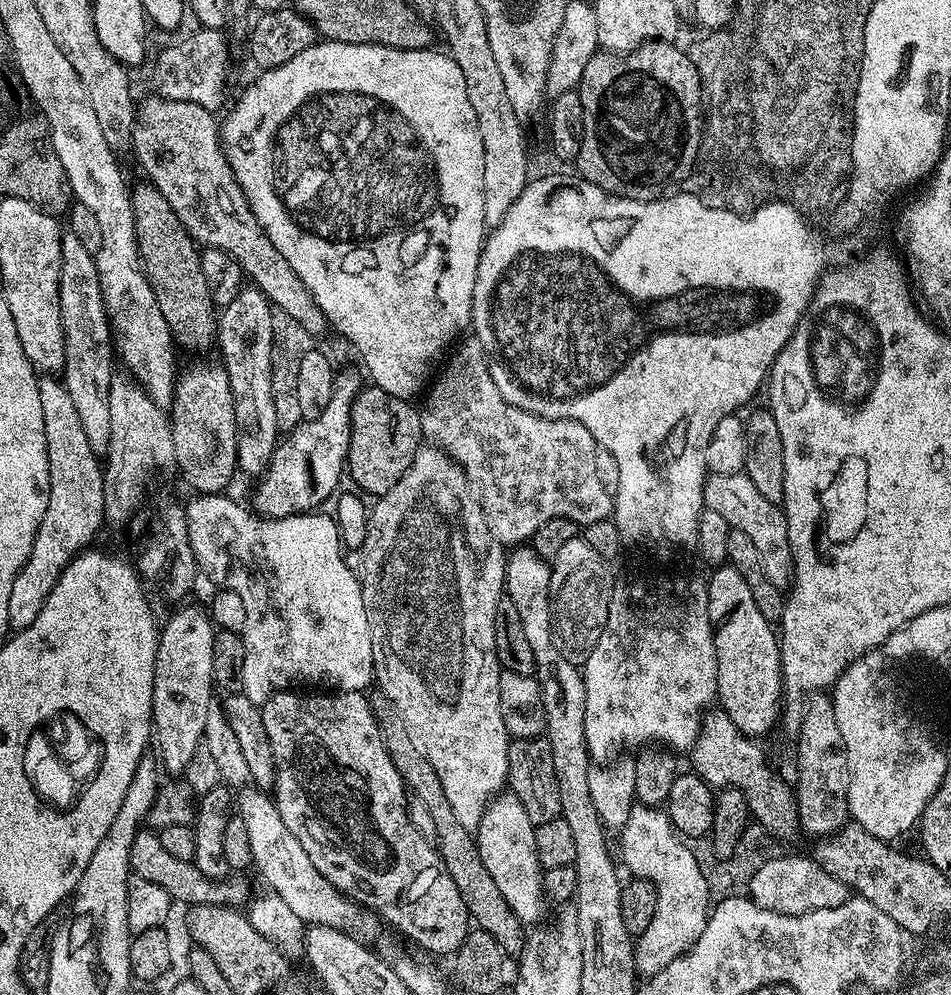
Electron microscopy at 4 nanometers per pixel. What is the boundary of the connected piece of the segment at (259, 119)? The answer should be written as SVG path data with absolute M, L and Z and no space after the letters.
M321 39L290 58L290 62L261 71L260 77L237 98L228 117L222 120L220 129L220 142L236 180L246 194L250 210L254 210L254 218L258 218L266 230L270 242L278 246L278 254L282 254L282 258L290 262L294 274L302 278L314 302L324 313L325 321L331 327L333 324L361 352L363 371L366 376L368 371L372 379L369 381L375 387L386 390L386 394L394 394L394 398L406 401L411 401L412 396L419 397L429 387L438 365L453 347L452 339L459 332L469 331L474 282L480 251L486 239L482 198L482 134L478 134L478 118L474 114L474 106L470 106L466 78L462 78L458 62L454 62L447 51L432 51L431 47L387 48L381 44L347 44Z

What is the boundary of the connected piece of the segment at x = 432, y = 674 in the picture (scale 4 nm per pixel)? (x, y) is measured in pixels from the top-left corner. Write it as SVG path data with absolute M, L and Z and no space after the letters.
M422 446L410 462L408 469L390 486L387 494L379 497L371 505L368 513L368 533L362 549L364 555L364 573L359 573L362 602L366 610L366 622L370 622L370 638L372 639L372 670L374 684L379 691L398 710L402 722L406 722L406 730L410 738L414 738L414 746L426 754L430 766L438 774L442 782L442 790L446 794L446 802L450 802L450 810L454 810L454 818L463 828L475 830L480 824L482 814L493 799L505 791L508 784L508 745L510 737L506 730L506 722L502 722L502 706L498 698L498 682L502 671L500 660L496 657L496 611L505 595L505 561L506 548L490 530L484 517L480 501L468 484L466 474L452 457L447 456L441 448Z

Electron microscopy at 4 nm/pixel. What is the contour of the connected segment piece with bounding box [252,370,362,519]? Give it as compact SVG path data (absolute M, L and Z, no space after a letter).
M339 371L333 377L330 401L322 414L309 422L302 422L304 424L296 427L289 435L287 433L277 445L270 466L252 492L252 506L259 515L269 519L301 515L317 509L320 506L318 504L337 491L340 474L343 475L347 465L352 406L362 390L361 373L357 372Z

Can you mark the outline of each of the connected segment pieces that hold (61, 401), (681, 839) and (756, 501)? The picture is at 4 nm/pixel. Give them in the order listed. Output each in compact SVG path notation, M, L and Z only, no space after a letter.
M44 378L40 380L38 394L42 398L42 422L46 434L46 450L50 466L50 490L46 514L36 531L34 546L30 550L30 558L22 566L22 570L14 578L14 586L10 586L10 606L8 607L8 622L13 629L19 630L30 626L34 618L38 618L38 610L46 602L50 590L58 582L67 564L89 547L88 544L100 532L100 523L105 523L104 515L104 473L97 453L90 450L90 442L86 442L86 434L82 434L82 421L78 418L78 409L66 390L63 379Z
M796 798L792 801L792 813L795 817L793 828L790 832L784 832L783 835L780 835L780 832L773 832L772 828L762 828L758 818L754 818L749 813L744 818L744 828L740 828L741 839L736 840L736 848L728 848L728 852L724 852L724 848L716 848L716 843L708 836L685 832L680 825L676 824L676 819L668 818L670 830L673 831L677 844L681 844L681 848L684 848L685 852L692 857L692 863L696 864L700 878L704 882L704 913L708 921L716 916L715 912L718 912L723 904L731 900L742 900L744 903L751 901L757 912L770 910L768 905L760 903L756 894L753 893L753 880L756 880L756 876L760 875L768 864L780 860L807 860L809 864L813 864L813 868L820 869L824 876L828 876L828 879L833 877L831 869L824 864L822 849L831 845L835 836L834 831L829 829L824 832L815 832L808 828Z
M744 472L738 474L709 475L704 482L704 507L709 512L718 514L724 519L729 529L742 530L758 546L758 554L762 558L762 570L766 570L766 578L774 582L782 590L792 583L792 551L788 541L788 523L781 505L770 502L758 494L758 486L750 482Z

